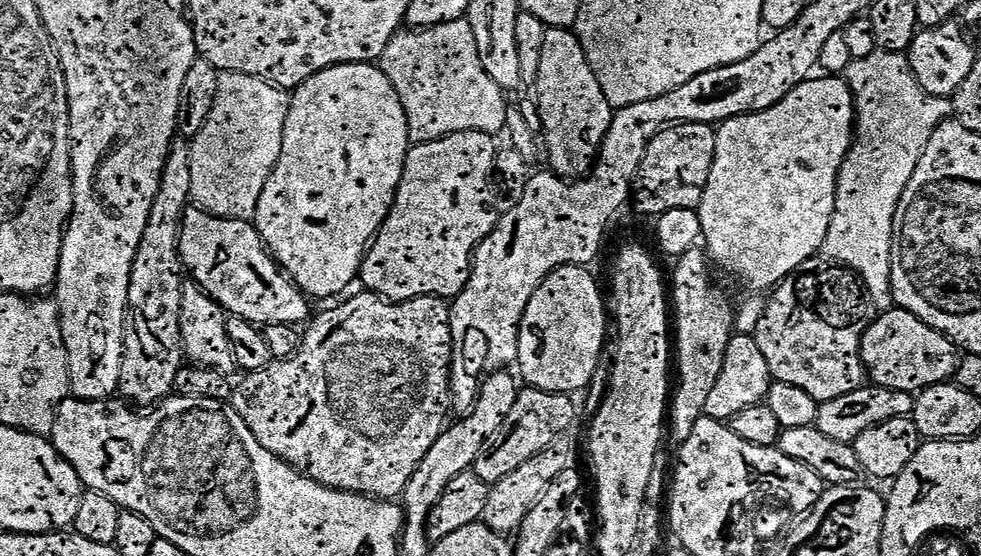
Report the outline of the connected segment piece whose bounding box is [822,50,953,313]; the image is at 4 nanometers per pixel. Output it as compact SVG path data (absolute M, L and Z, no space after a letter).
M877 50L871 52L866 58L853 60L846 73L846 79L848 81L848 89L852 92L852 98L856 106L854 139L852 148L848 152L847 158L844 159L844 165L840 167L840 177L836 180L836 205L834 206L834 214L830 218L830 226L824 239L822 252L829 261L835 262L856 273L871 307L873 304L876 307L875 311L881 313L888 311L894 304L892 298L892 227L894 226L896 207L900 200L905 199L906 193L909 191L908 183L918 166L918 162L922 158L922 154L926 150L926 142L930 142L930 134L934 134L936 127L953 115L952 101L942 96L931 96L929 92L922 90L922 86L916 81L911 68L908 66L908 57L903 52L881 52Z

